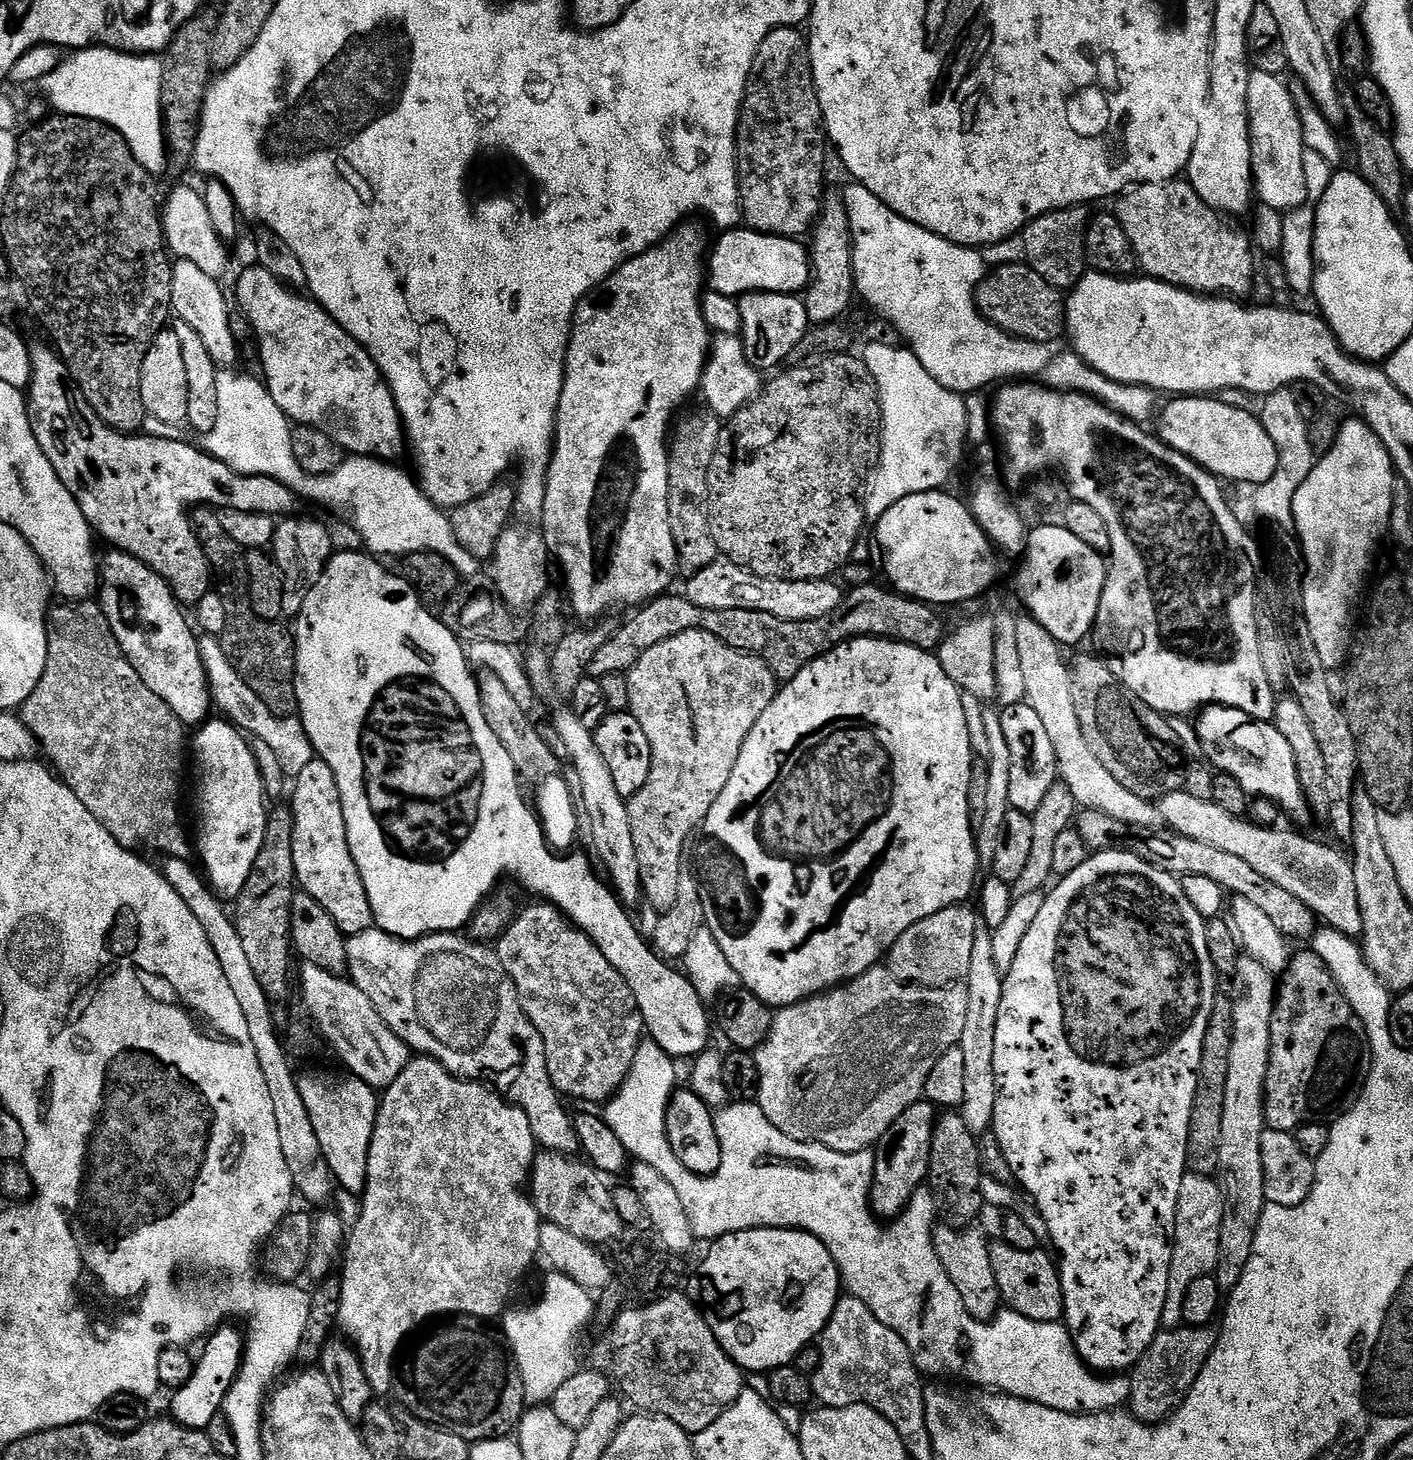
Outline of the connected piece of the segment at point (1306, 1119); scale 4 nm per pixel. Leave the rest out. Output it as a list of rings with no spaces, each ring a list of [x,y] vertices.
[[[1305,950],[1291,957],[1288,968],[1282,973],[1278,980],[1278,991],[1276,993],[1276,1005],[1272,1011],[1272,1021],[1270,1022],[1270,1066],[1266,1074],[1266,1086],[1264,1087],[1264,1123],[1268,1128],[1282,1130],[1283,1132],[1295,1133],[1296,1129],[1303,1124],[1326,1124],[1331,1125],[1340,1116],[1344,1116],[1358,1102],[1362,1090],[1366,1086],[1366,1078],[1372,1069],[1372,1047],[1368,1044],[1368,1035],[1362,1026],[1362,1022],[1354,1014],[1350,1002],[1342,994],[1338,982],[1330,974],[1326,962],[1318,958],[1316,953]]]

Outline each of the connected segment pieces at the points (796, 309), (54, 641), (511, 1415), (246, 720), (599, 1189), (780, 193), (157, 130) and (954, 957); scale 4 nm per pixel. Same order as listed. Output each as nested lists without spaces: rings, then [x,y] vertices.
[[[749,292],[748,295],[739,297],[738,303],[742,318],[739,337],[744,344],[744,353],[750,366],[757,370],[776,367],[779,369],[779,364],[791,357],[794,346],[802,342],[809,330],[810,321],[803,299],[796,294]]]
[[[91,599],[60,602],[57,608],[56,605],[49,607],[46,619],[48,622],[46,670],[42,670],[42,678],[38,681],[38,686],[34,686],[34,694],[30,694],[30,698],[26,698],[26,702],[20,705],[18,709],[20,719],[24,721],[30,734],[34,734],[39,751],[43,755],[44,752],[48,755],[47,763],[51,765],[56,775],[64,781],[67,788],[74,790],[74,794],[78,794],[78,802],[82,802],[82,806],[86,806],[86,810],[90,810],[90,814],[94,814],[94,818],[98,818],[98,822],[106,826],[109,834],[123,848],[132,850],[137,847],[135,844],[141,844],[142,847],[149,848],[152,852],[165,852],[163,855],[168,858],[187,857],[187,852],[190,852],[190,836],[189,833],[188,836],[184,833],[184,828],[180,825],[180,783],[184,780],[186,726],[176,717],[174,710],[170,710],[170,706],[166,706],[166,702],[162,702],[162,698],[158,698],[158,694],[154,694],[154,690],[150,690],[150,686],[146,686],[146,682],[138,678],[138,670],[134,670],[134,666],[130,666],[130,662],[122,654],[114,638],[114,630],[110,630],[110,622],[99,603]]]
[[[480,1322],[460,1323],[464,1324],[444,1324],[432,1333],[421,1331],[415,1337],[416,1345],[408,1353],[403,1353],[404,1361],[402,1356],[394,1368],[394,1384],[398,1392],[400,1388],[399,1403],[424,1423],[446,1426],[447,1431],[458,1434],[458,1438],[463,1440],[499,1440],[507,1437],[519,1425],[526,1411],[524,1380],[520,1377],[523,1376],[522,1370],[517,1366],[516,1357],[512,1355],[503,1335],[495,1336]]]
[[[204,634],[199,637],[198,643],[200,658],[204,663],[204,672],[208,676],[208,686],[212,689],[215,707],[221,708],[225,712],[221,713],[241,732],[256,740],[266,742],[266,746],[270,746],[270,750],[274,750],[285,777],[294,778],[298,774],[302,774],[303,768],[310,766],[310,762],[314,758],[312,743],[306,734],[303,722],[292,716],[275,716],[266,706],[266,702],[262,702],[258,698],[258,694],[254,694],[254,690],[250,690],[250,686],[240,677],[238,670],[234,670],[234,666],[230,666],[230,658],[226,658],[217,637]]]
[[[544,1150],[532,1164],[530,1199],[541,1221],[562,1226],[562,1230],[570,1230],[570,1234],[591,1244],[605,1246],[626,1232],[622,1218],[618,1218],[618,1210],[614,1207],[612,1188],[607,1182],[601,1173],[583,1159]]]
[[[799,27],[775,28],[758,50],[752,63],[752,72],[748,75],[748,85],[744,91],[744,101],[740,107],[740,125],[736,127],[736,175],[740,181],[740,210],[742,220],[754,231],[765,232],[766,235],[804,238],[811,233],[816,219],[820,217],[820,206],[824,202],[824,144],[826,148],[826,133],[824,130],[824,115],[818,102],[816,83],[812,77],[812,59],[808,53],[808,41],[805,33]]]
[[[93,46],[73,51],[69,58],[61,59],[56,67],[46,78],[48,84],[48,96],[57,113],[65,116],[81,116],[102,122],[110,126],[128,144],[135,158],[147,172],[160,174],[164,168],[164,156],[166,157],[166,141],[162,127],[162,113],[160,111],[160,77],[162,64],[155,55],[133,54],[120,52],[117,48],[105,48]]]
[[[964,904],[938,910],[938,914],[930,914],[930,918],[914,922],[914,926],[894,942],[886,957],[886,967],[892,977],[905,986],[945,988],[947,984],[967,981],[977,927],[977,913],[972,913]]]

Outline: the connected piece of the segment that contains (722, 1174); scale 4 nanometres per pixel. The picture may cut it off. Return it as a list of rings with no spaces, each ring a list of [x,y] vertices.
[[[641,1046],[626,1082],[607,1101],[602,1115],[610,1130],[618,1134],[629,1157],[654,1166],[654,1170],[658,1170],[658,1174],[662,1174],[662,1178],[666,1178],[666,1182],[678,1190],[678,1198],[684,1200],[686,1214],[690,1218],[692,1233],[701,1241],[711,1242],[719,1236],[751,1228],[795,1228],[798,1232],[809,1232],[823,1242],[826,1250],[830,1250],[840,1271],[843,1287],[866,1302],[866,1306],[874,1310],[874,1318],[878,1318],[878,1322],[890,1326],[890,1330],[903,1338],[921,1373],[961,1376],[977,1389],[1002,1392],[1006,1396],[1036,1402],[1048,1406],[1050,1410],[1062,1410],[1075,1416],[1120,1410],[1128,1404],[1132,1393],[1131,1379],[1124,1374],[1093,1372],[1077,1354],[1072,1336],[1063,1323],[1034,1322],[1011,1310],[1001,1311],[991,1322],[972,1317],[958,1290],[954,1290],[954,1282],[950,1282],[936,1253],[934,1229],[938,1224],[938,1205],[931,1188],[922,1186],[917,1190],[904,1213],[885,1226],[870,1207],[872,1179],[876,1169],[876,1158],[871,1151],[835,1152],[821,1144],[795,1140],[782,1134],[782,1130],[778,1130],[778,1126],[766,1118],[759,1103],[732,1102],[719,1109],[714,1116],[716,1133],[722,1146],[722,1166],[718,1166],[714,1176],[695,1176],[686,1170],[686,1166],[678,1162],[666,1134],[670,1099],[668,1076],[664,1072],[651,1072],[648,1069],[651,1064],[648,1048]]]

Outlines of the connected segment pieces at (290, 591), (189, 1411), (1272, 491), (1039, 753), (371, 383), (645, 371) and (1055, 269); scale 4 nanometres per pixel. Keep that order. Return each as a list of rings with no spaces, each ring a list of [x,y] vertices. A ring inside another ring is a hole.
[[[284,518],[276,525],[276,533],[270,545],[270,555],[280,567],[284,579],[282,590],[282,610],[284,616],[294,618],[302,610],[302,602],[308,599],[308,592],[318,582],[324,573],[324,567],[334,555],[332,536],[324,524],[316,520],[296,520],[297,518]]]
[[[221,1326],[207,1337],[204,1353],[195,1361],[192,1377],[186,1386],[175,1389],[172,1396],[171,1419],[184,1428],[207,1430],[215,1416],[221,1415],[228,1399],[228,1391],[240,1372],[240,1361],[244,1359],[245,1337],[232,1326]]]
[[[1291,387],[1279,388],[1278,391],[1269,392],[1263,397],[1258,415],[1266,434],[1274,438],[1274,446],[1278,450],[1278,468],[1274,470],[1274,478],[1256,485],[1256,515],[1261,521],[1269,520],[1282,531],[1292,534],[1296,531],[1296,519],[1292,509],[1294,494],[1302,486],[1302,482],[1306,482],[1314,463],[1308,437],[1308,421],[1302,418],[1298,410],[1298,398]]]
[[[1027,702],[1005,707],[1000,712],[1000,721],[1006,746],[1010,746],[1010,805],[1015,811],[1031,814],[1058,783],[1054,742],[1050,742],[1042,718]]]
[[[251,267],[236,280],[236,300],[252,327],[250,332],[259,348],[258,364],[264,367],[262,380],[270,398],[278,402],[289,421],[322,430],[337,440],[345,453],[375,456],[385,462],[399,461],[396,459],[406,452],[404,426],[400,422],[400,412],[392,391],[368,351],[353,336],[346,334],[346,330],[336,324],[333,316],[317,300],[282,284],[265,268]]]
[[[696,222],[679,224],[659,244],[655,244],[641,256],[635,256],[633,260],[626,261],[614,274],[606,277],[593,292],[589,292],[577,302],[576,312],[572,316],[572,332],[568,336],[568,353],[564,359],[562,398],[556,411],[556,434],[552,460],[548,464],[548,476],[544,479],[546,494],[542,513],[542,521],[544,520],[542,531],[549,553],[554,557],[555,563],[556,560],[560,563],[560,568],[564,571],[564,584],[568,587],[568,600],[572,603],[572,612],[588,620],[584,622],[595,621],[611,613],[608,612],[611,608],[620,608],[623,604],[640,606],[649,600],[656,599],[657,596],[671,589],[668,587],[672,584],[672,575],[677,575],[678,572],[672,519],[668,509],[670,421],[677,415],[676,408],[683,409],[685,407],[683,404],[695,392],[697,395],[710,359],[710,329],[700,309],[702,289],[706,284],[706,246],[704,248],[703,230],[692,223]]]
[[[1084,206],[1060,208],[1034,218],[1024,227],[1022,237],[1026,246],[1025,261],[1050,286],[1071,290],[1084,277],[1086,271],[1086,234],[1090,223],[1089,209]]]

